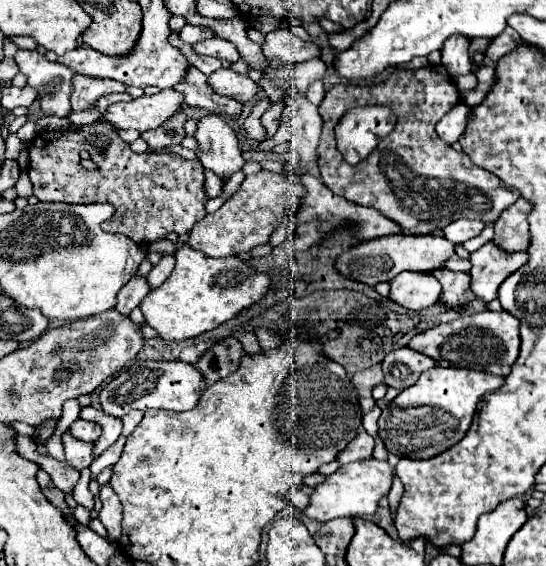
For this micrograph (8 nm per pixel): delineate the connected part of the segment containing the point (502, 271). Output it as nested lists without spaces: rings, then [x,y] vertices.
[[[490,241],[478,251],[474,251],[470,255],[470,261],[470,289],[478,299],[488,303],[496,299],[500,283],[528,261],[528,255],[524,251],[504,253],[496,249],[496,245]]]

